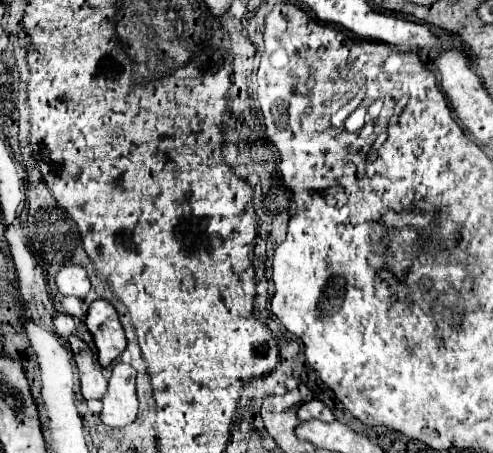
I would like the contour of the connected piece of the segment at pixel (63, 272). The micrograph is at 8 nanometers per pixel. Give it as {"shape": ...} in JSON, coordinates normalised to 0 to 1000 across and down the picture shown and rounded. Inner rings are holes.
{"shape":[[[138,585],[126,589],[114,607],[114,629],[126,651],[150,651],[150,656],[174,656],[183,642],[183,616],[174,607],[174,594],[162,585]]]}

